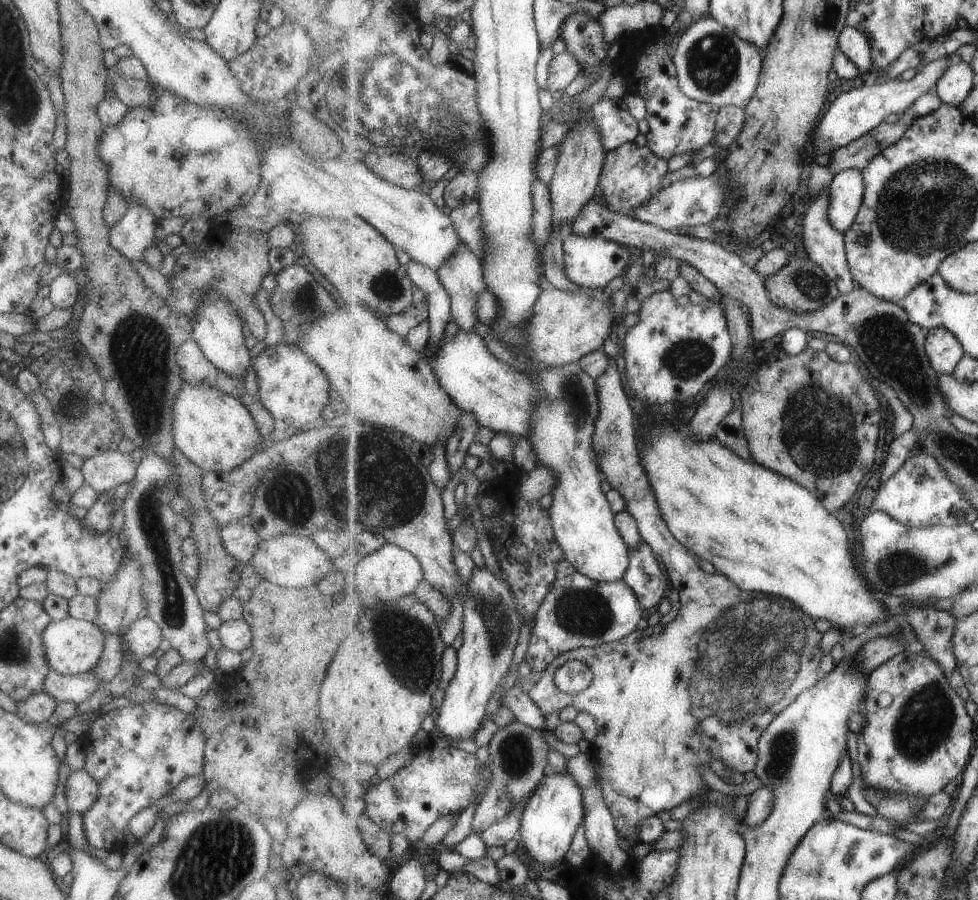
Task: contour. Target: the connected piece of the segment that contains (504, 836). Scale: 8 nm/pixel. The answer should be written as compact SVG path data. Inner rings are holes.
M519 802L503 820L492 824L489 828L479 832L483 842L489 847L505 846L509 840L515 838L515 834L520 832L524 808L528 802Z

